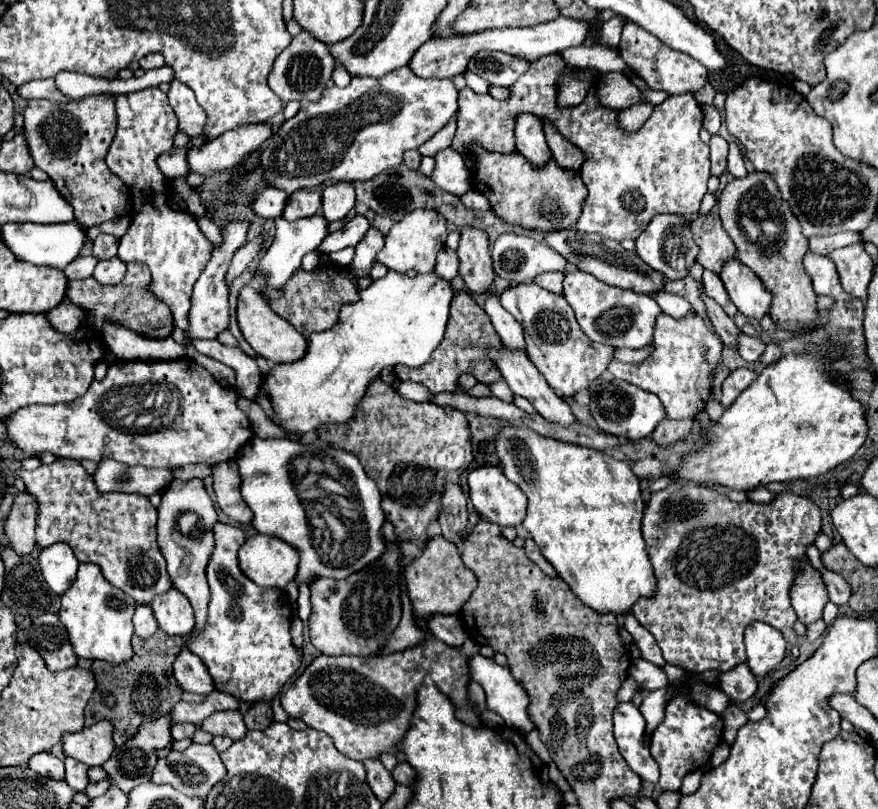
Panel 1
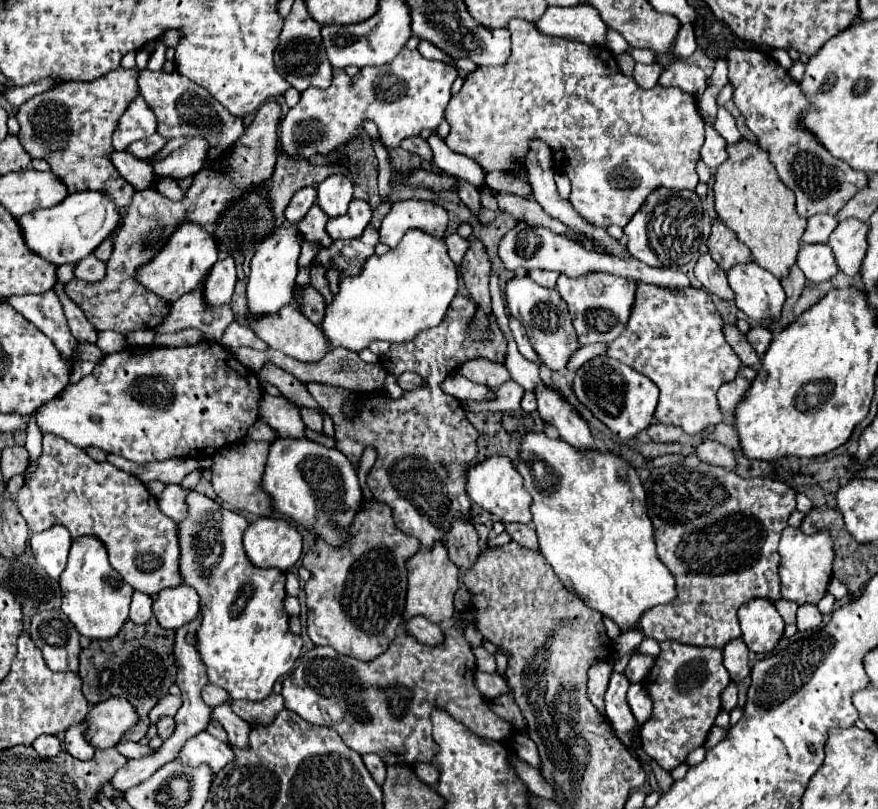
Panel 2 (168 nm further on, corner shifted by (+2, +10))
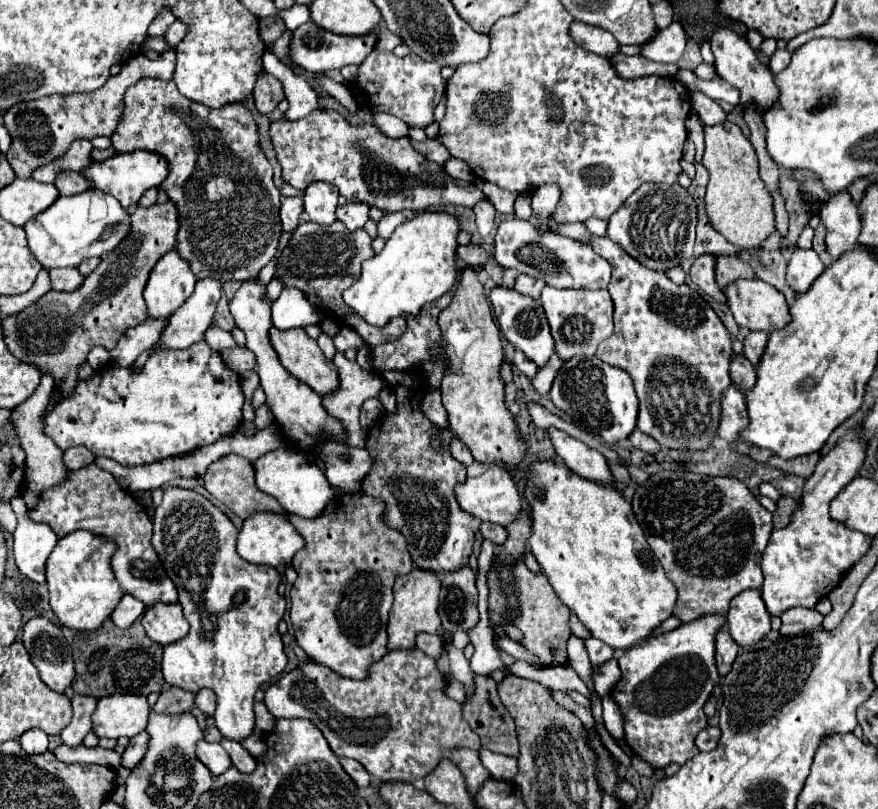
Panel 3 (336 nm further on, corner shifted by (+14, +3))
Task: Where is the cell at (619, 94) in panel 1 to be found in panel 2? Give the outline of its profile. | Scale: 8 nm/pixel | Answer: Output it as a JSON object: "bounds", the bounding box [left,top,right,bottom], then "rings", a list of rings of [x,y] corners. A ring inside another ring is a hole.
{"bounds":[658,60,706,98],"rings":[[[676,60],[674,66],[666,68],[658,80],[660,86],[674,86],[688,94],[696,94],[696,98],[702,98],[706,90],[706,76],[698,66],[692,66],[688,62]]]}

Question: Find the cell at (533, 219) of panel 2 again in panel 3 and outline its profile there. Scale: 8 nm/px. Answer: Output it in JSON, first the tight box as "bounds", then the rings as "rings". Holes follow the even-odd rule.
{"bounds":[270,109,484,213],"rings":[[[316,109],[298,121],[280,117],[270,123],[270,137],[282,167],[282,179],[300,191],[312,181],[326,181],[336,185],[346,199],[382,211],[410,209],[414,213],[444,205],[474,207],[474,203],[484,199],[484,193],[474,183],[458,181],[440,165],[424,159],[424,155],[410,145],[408,137],[392,139],[374,123],[352,125],[338,111]]]}

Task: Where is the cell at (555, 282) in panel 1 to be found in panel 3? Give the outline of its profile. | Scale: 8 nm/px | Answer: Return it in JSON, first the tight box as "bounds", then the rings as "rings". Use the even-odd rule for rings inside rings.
{"bounds":[514,275,546,299],"rings":[[[518,275],[514,289],[516,289],[518,293],[522,293],[522,295],[528,295],[528,297],[532,297],[532,299],[538,299],[544,285],[546,285],[544,281],[538,281],[538,279],[530,277],[530,275]]]}

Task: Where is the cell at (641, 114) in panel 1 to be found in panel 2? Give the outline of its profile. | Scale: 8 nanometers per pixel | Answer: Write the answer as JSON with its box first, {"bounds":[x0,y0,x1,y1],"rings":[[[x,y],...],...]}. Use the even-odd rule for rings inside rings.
{"bounds":[634,64,662,90],"rings":[[[636,64],[634,66],[634,80],[644,90],[654,88],[660,74],[662,74],[662,66],[658,64]]]}

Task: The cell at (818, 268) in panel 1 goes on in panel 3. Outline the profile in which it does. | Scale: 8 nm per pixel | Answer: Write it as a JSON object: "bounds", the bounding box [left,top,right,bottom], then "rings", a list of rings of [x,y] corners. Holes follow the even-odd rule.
{"bounds":[786,247,824,293],"rings":[[[796,247],[790,261],[788,261],[786,283],[796,293],[806,293],[806,289],[820,277],[822,271],[824,271],[824,265],[822,265],[816,251]]]}

